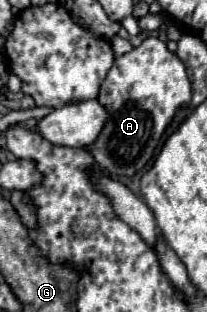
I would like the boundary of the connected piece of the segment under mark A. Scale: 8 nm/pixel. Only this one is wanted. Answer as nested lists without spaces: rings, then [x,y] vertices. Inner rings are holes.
[[[145,38],[131,52],[115,58],[97,100],[107,108],[107,120],[91,146],[91,154],[97,166],[111,178],[131,178],[153,166],[161,136],[171,126],[175,114],[191,102],[191,84],[185,66],[167,50],[165,42]]]

